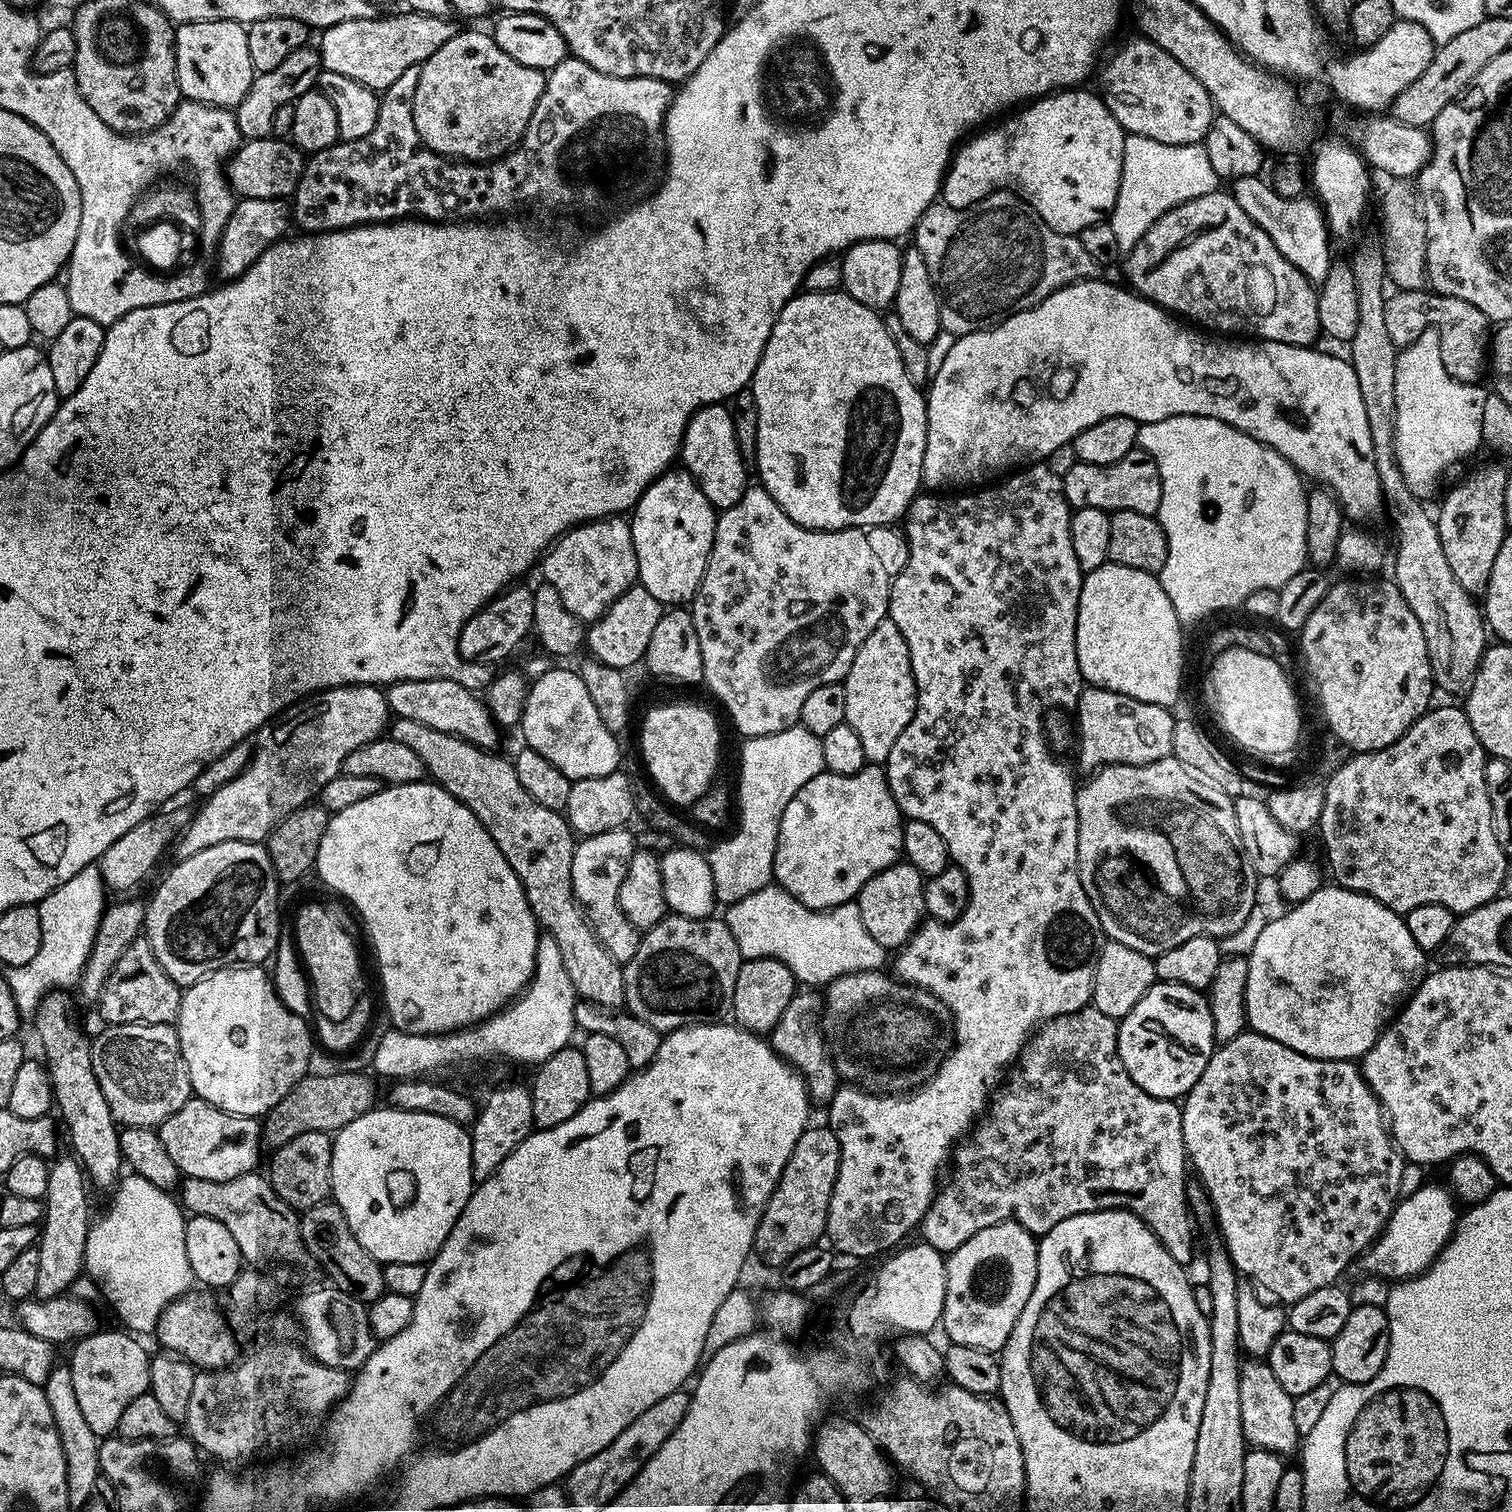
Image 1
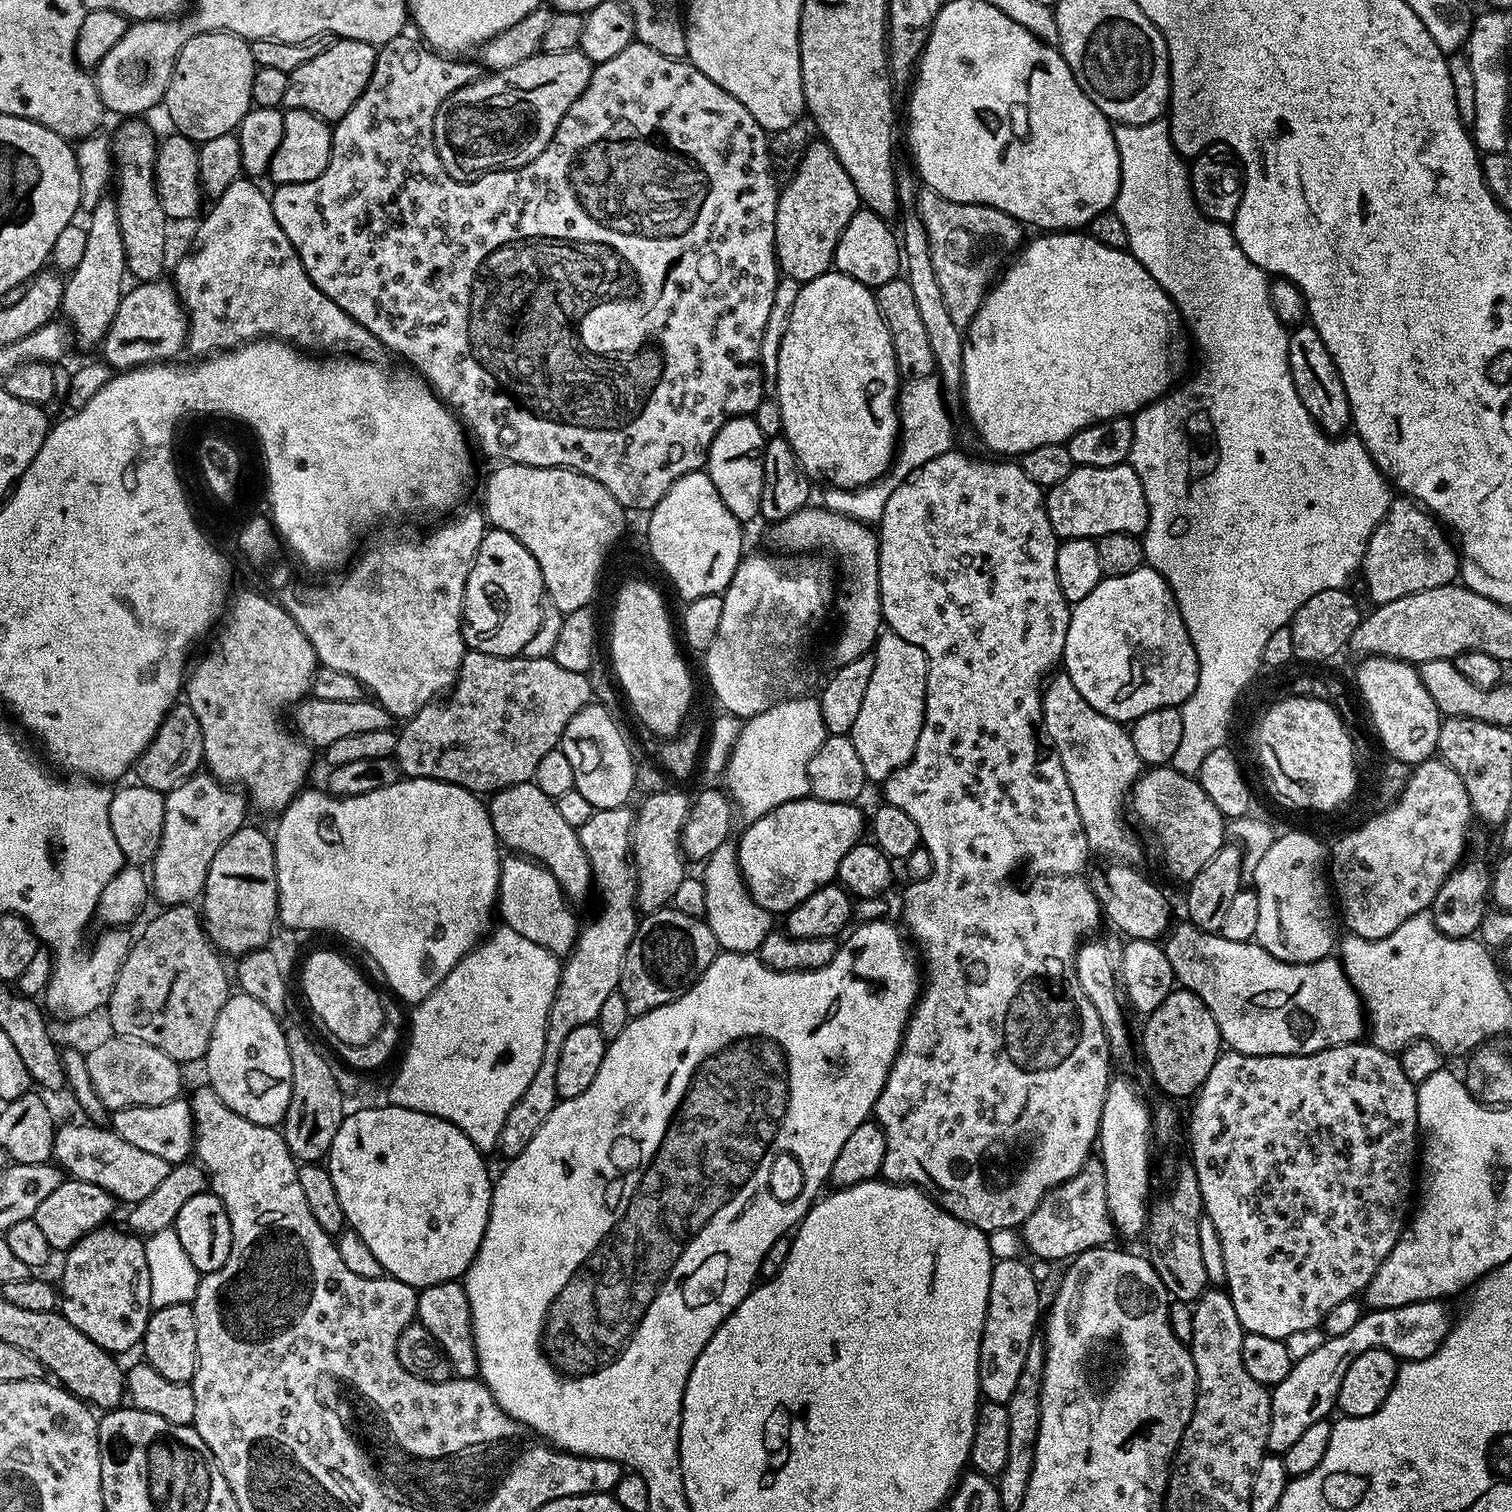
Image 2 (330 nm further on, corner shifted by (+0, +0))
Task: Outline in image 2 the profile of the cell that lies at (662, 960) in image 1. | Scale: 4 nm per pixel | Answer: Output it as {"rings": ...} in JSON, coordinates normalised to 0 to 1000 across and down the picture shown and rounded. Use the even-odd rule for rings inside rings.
{"rings":[[[444,599],[428,604],[421,612],[410,645],[409,655],[414,660],[416,673],[440,665],[456,656],[474,631],[475,625],[468,608],[451,604]]]}

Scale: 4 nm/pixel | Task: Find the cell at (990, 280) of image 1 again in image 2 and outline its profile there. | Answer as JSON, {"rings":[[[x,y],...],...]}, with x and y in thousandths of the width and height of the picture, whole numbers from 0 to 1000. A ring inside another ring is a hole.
{"rings":[[[616,126],[609,126],[606,129],[606,138],[608,140],[612,149],[615,171],[618,173],[618,181],[620,181],[623,197],[626,197],[626,205],[628,205],[631,216],[636,218],[640,218],[659,185],[663,175],[675,163],[678,151],[674,146],[663,139],[651,135],[628,134]]]}

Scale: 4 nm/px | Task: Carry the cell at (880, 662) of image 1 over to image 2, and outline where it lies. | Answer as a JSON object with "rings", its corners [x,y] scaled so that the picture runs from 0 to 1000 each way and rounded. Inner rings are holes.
{"rings":[[[587,417],[583,417],[579,421],[577,435],[578,446],[573,453],[570,470],[565,477],[562,486],[575,517],[583,517],[591,512],[591,509],[602,504],[607,493],[607,485],[610,483],[612,467],[614,436],[609,429],[604,427],[604,425],[599,425],[599,422],[594,422],[594,419]]]}

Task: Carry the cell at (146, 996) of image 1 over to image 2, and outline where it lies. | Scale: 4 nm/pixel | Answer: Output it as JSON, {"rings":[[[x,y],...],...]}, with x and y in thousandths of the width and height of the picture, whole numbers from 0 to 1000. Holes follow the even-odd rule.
{"rings":[[[114,598],[106,602],[108,603],[104,604],[96,612],[95,617],[91,622],[89,620],[83,629],[81,639],[77,643],[75,655],[71,663],[76,685],[99,689],[99,692],[104,692],[107,697],[112,697],[112,700],[120,705],[137,699],[142,676],[144,676],[144,671],[147,671],[147,665],[152,658],[151,641],[151,643],[148,641],[149,636],[135,616],[133,604],[128,601],[127,598]]]}

